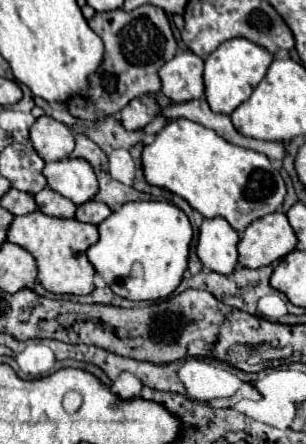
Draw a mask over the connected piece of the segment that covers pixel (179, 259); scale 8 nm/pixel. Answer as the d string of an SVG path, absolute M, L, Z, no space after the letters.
M132 201L124 203L108 219L98 225L100 239L86 251L88 261L96 269L96 273L106 281L106 285L120 297L126 299L164 299L168 297L180 283L182 273L188 267L188 253L192 243L192 227L184 211L166 201Z

